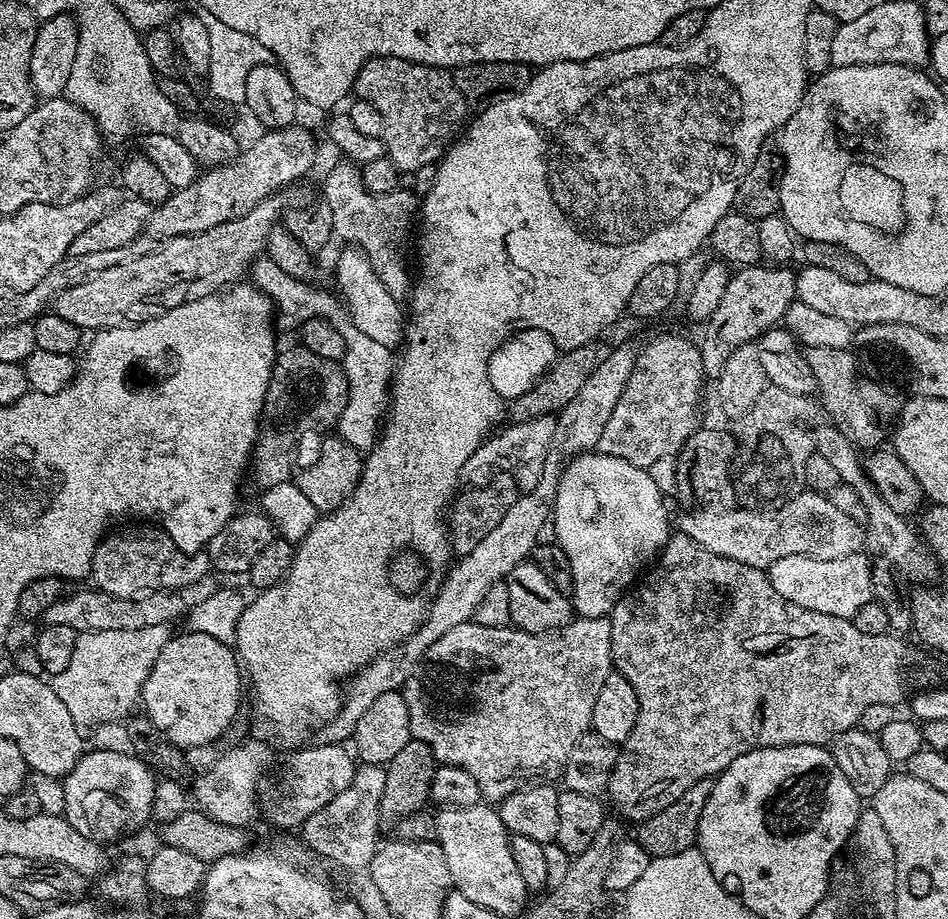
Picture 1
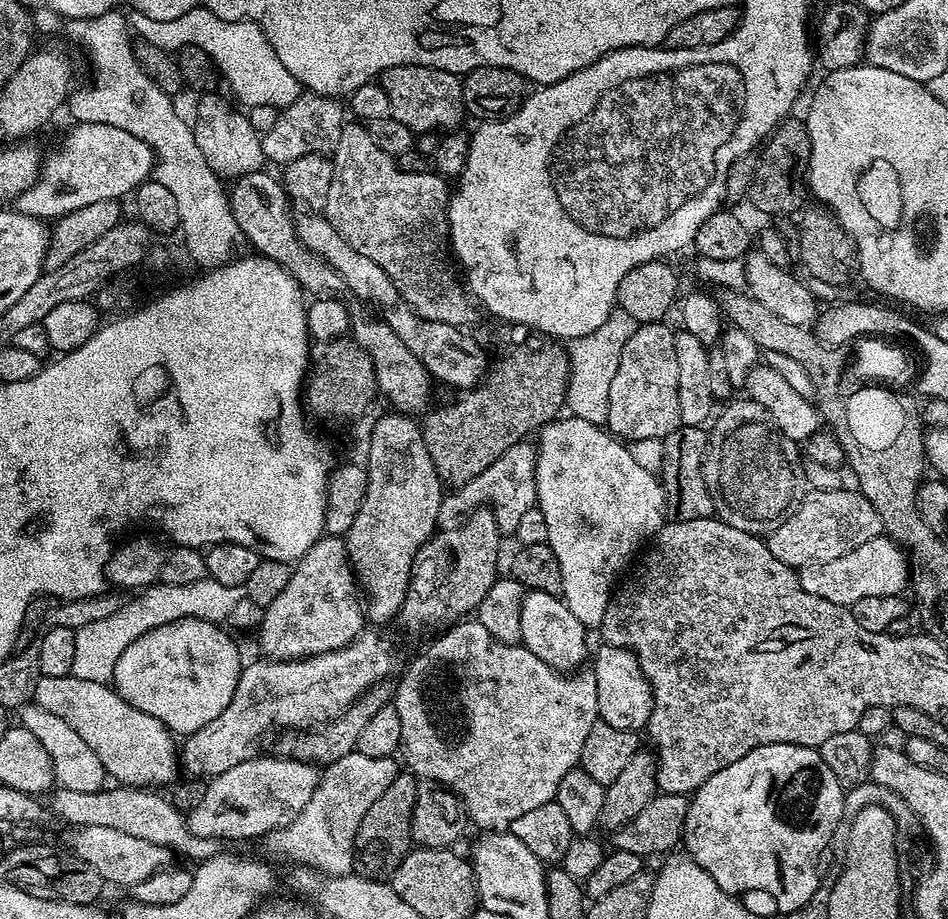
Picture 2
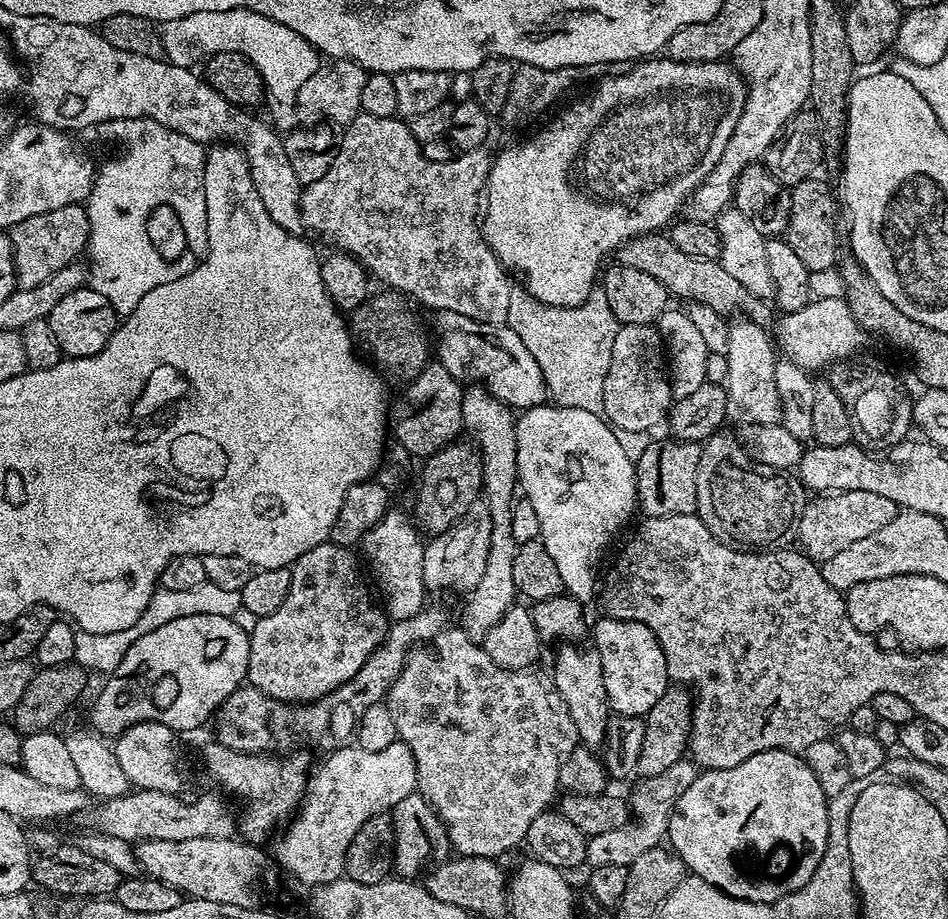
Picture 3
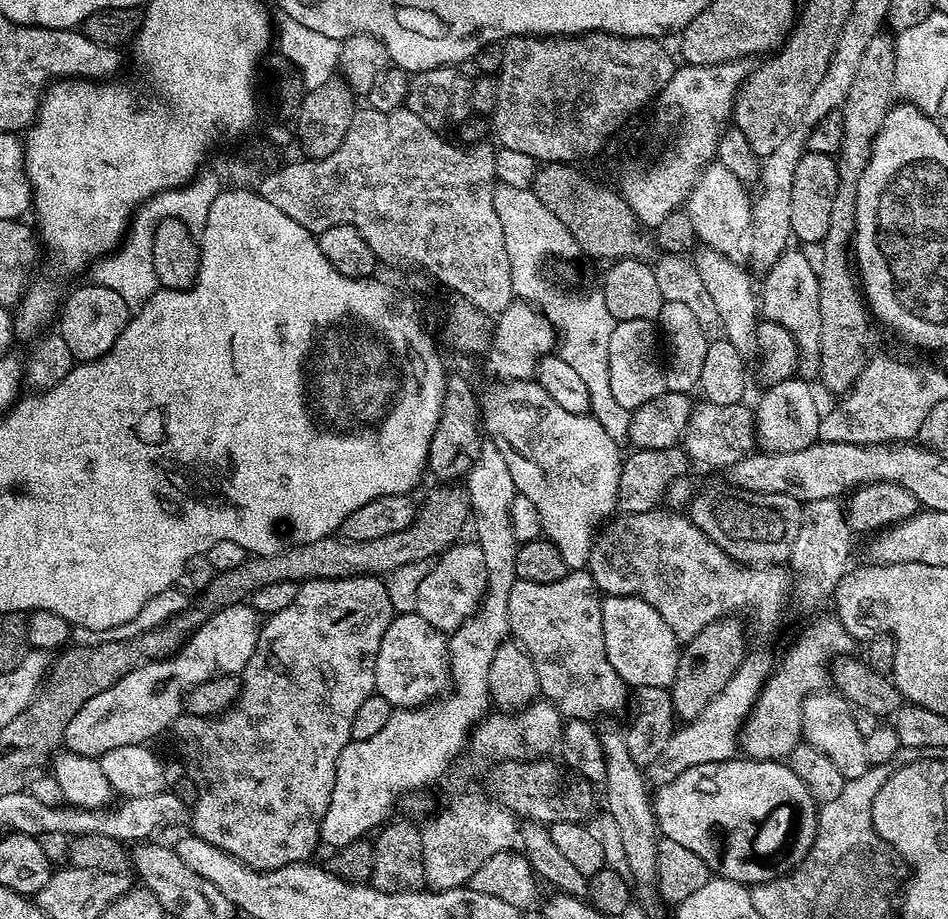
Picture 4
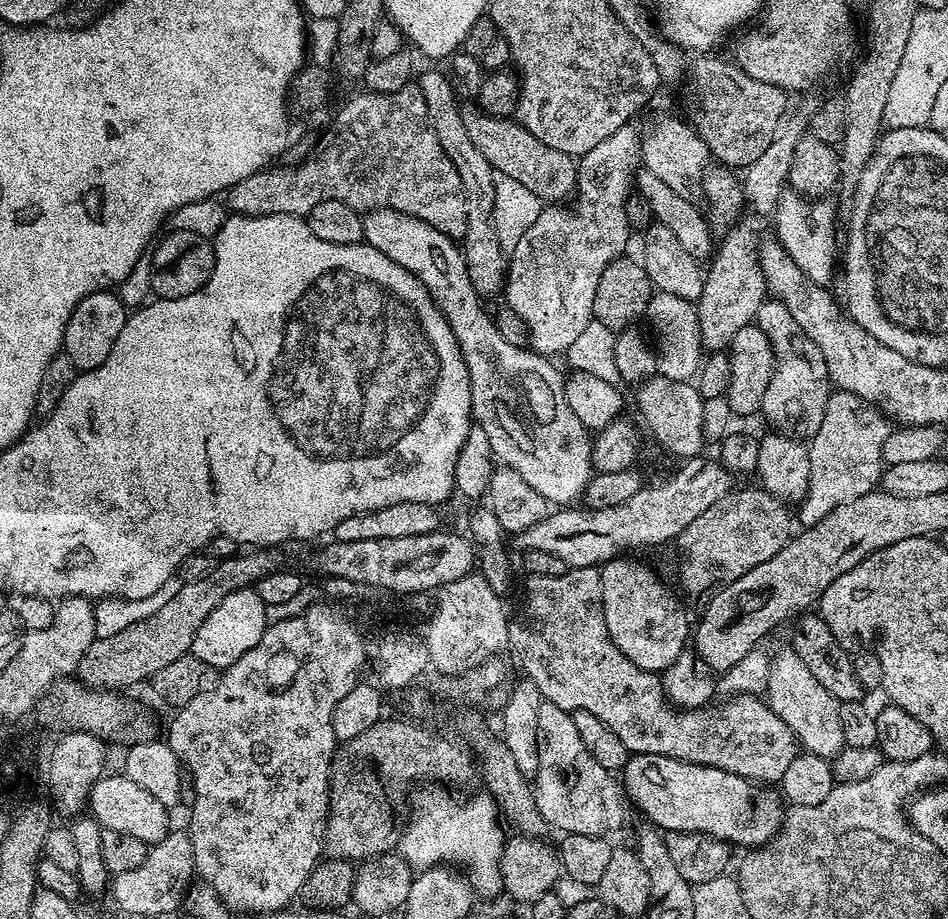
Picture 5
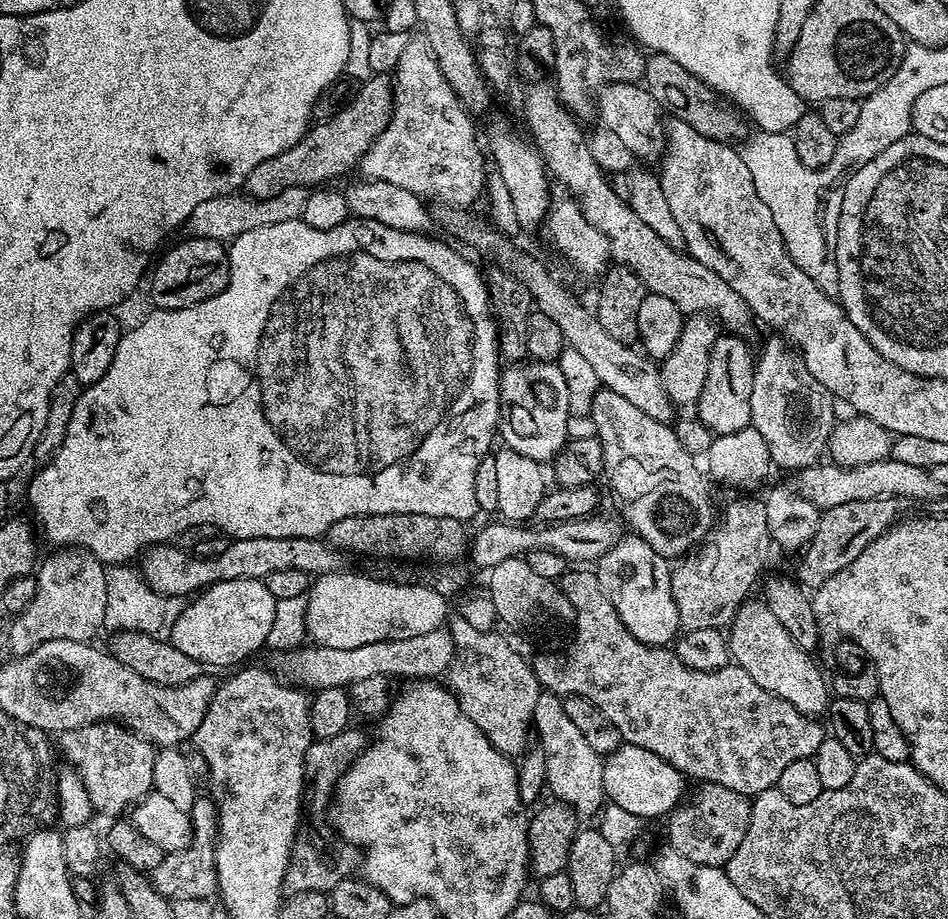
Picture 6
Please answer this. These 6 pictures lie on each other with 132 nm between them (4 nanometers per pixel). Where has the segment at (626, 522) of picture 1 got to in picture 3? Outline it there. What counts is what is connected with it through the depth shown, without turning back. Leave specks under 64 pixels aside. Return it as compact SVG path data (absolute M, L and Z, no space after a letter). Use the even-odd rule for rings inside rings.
M552 402L539 404L537 408L523 409L516 420L516 479L523 499L528 500L530 506L534 506L534 510L538 514L539 539L546 546L546 551L550 553L550 559L556 563L558 574L562 577L562 582L564 583L564 592L581 602L587 602L591 596L593 599L598 592L596 571L600 568L600 559L603 558L604 551L607 550L612 536L618 535L623 530L624 523L632 516L632 511L635 513L638 508L636 499L636 466L634 461L626 458L626 450L622 450L622 445L618 442L616 429L608 423L604 416L594 414L590 410L562 408Z

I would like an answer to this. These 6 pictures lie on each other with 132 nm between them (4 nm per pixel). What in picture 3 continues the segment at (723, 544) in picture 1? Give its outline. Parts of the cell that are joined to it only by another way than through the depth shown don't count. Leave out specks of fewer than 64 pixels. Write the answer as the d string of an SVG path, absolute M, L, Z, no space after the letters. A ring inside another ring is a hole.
M850 490L820 494L809 499L804 505L804 513L796 528L796 540L799 551L809 560L822 562L826 558L834 558L838 550L846 550L846 546L875 534L895 518L898 505L890 502L890 498L882 498L882 494L870 494L870 490Z

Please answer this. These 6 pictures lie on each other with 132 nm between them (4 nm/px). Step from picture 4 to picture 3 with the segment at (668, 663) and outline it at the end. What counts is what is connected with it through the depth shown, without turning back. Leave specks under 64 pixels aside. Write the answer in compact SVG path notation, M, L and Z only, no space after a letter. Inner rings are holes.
M606 615L599 617L596 629L591 629L590 640L596 649L598 658L602 658L602 678L606 678L606 698L609 709L618 716L648 715L648 712L662 698L662 694L670 686L668 671L666 670L666 654L662 654L662 646L658 638L654 638L654 632L642 622L633 620L619 620Z

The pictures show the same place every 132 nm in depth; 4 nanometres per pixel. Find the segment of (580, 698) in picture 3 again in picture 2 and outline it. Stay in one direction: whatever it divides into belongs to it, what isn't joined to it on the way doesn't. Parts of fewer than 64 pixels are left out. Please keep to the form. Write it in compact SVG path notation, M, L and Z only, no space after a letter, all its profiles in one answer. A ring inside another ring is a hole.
M525 591L522 602L522 634L520 638L524 648L530 650L530 654L534 654L534 658L542 658L542 662L546 662L546 666L555 668L561 674L575 673L583 665L580 663L584 659L586 659L585 661L589 659L588 636L589 633L582 626L582 622L578 622L578 618L574 618L574 614L570 614L570 606L566 606L564 599L545 592Z

